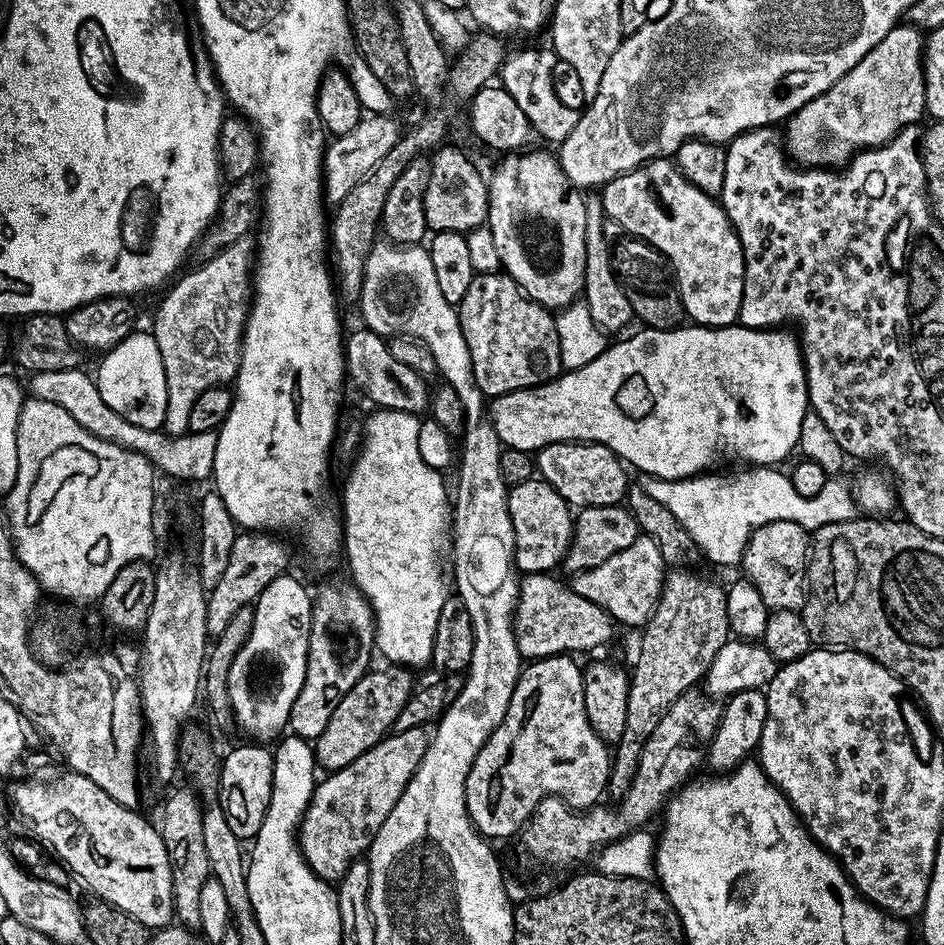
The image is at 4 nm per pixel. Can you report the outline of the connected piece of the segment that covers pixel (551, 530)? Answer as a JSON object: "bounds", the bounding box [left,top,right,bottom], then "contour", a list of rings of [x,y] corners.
{"bounds":[508,478,574,574],"contour":[[[533,478],[509,487],[508,510],[510,512],[510,522],[514,528],[514,542],[516,543],[514,563],[517,569],[524,574],[529,572],[551,573],[553,571],[552,567],[555,564],[557,567],[563,561],[564,555],[568,553],[574,527],[573,509],[560,497],[558,490],[554,490],[544,480]]]}

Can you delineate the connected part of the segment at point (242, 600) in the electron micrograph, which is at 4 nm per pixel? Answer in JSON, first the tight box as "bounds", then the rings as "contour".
{"bounds":[206,531,288,638],"contour":[[[241,531],[234,538],[234,547],[230,550],[230,562],[226,562],[226,570],[218,581],[218,586],[207,593],[206,630],[209,637],[215,638],[226,630],[227,624],[234,619],[234,614],[247,604],[255,605],[256,599],[274,582],[274,578],[285,575],[288,568],[288,548],[281,537],[266,532]]]}

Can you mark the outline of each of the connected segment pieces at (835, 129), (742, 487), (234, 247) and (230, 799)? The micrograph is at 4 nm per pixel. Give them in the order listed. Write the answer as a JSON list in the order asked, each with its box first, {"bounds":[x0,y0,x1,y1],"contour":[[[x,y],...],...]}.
[{"bounds":[782,26,925,170],"contour":[[[897,26],[830,90],[806,102],[786,121],[782,143],[797,165],[825,170],[843,166],[861,150],[879,148],[925,115],[924,46],[921,29]]]},{"bounds":[642,466,858,565],"contour":[[[752,466],[749,467],[740,478],[727,480],[724,476],[712,476],[716,474],[701,474],[689,476],[687,480],[660,480],[656,476],[644,476],[642,487],[650,498],[658,498],[670,514],[674,514],[677,522],[690,534],[693,545],[697,549],[704,551],[704,556],[708,560],[713,560],[716,564],[736,564],[739,565],[744,558],[744,551],[748,545],[748,539],[752,537],[752,532],[762,526],[766,526],[775,520],[793,520],[798,522],[798,526],[815,530],[833,524],[834,522],[846,522],[857,515],[858,505],[854,499],[854,492],[848,488],[840,478],[830,478],[822,490],[818,490],[816,496],[803,496],[794,490],[794,482],[791,475],[780,473],[781,469],[776,466]]]},{"bounds":[150,235,258,436],"contour":[[[251,235],[238,238],[226,250],[203,261],[193,272],[181,275],[164,296],[156,321],[150,325],[158,342],[162,366],[166,370],[166,418],[163,431],[182,436],[190,426],[190,409],[205,390],[219,384],[228,386],[240,369],[240,346],[244,343],[244,323],[248,320],[254,295],[254,257],[258,248]]]},{"bounds":[218,742,274,842],"contour":[[[244,742],[225,754],[218,768],[218,803],[224,812],[230,830],[242,842],[251,841],[266,818],[270,806],[270,790],[274,782],[272,752],[263,743]]]}]

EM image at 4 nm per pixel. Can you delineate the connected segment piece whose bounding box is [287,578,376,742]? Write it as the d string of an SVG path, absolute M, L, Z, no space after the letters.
M351 579L332 580L314 592L306 678L302 690L298 690L298 698L294 698L294 706L290 706L287 731L291 735L309 742L320 737L338 702L342 702L345 694L369 671L375 642L376 618L372 607Z

